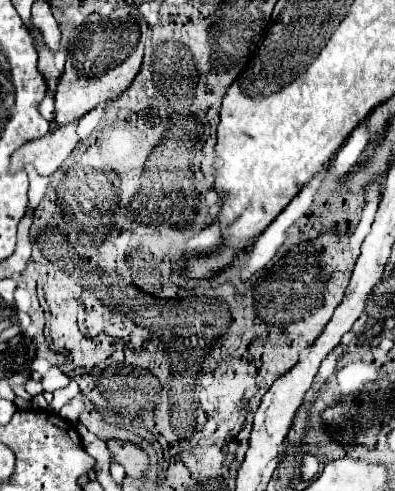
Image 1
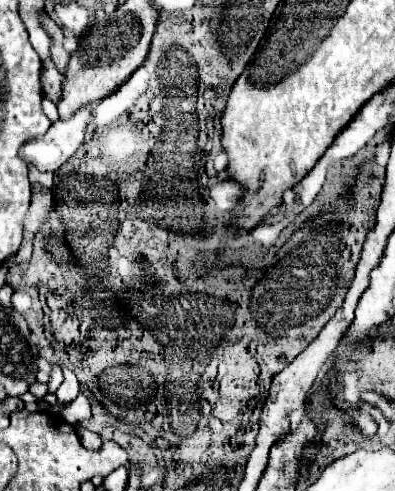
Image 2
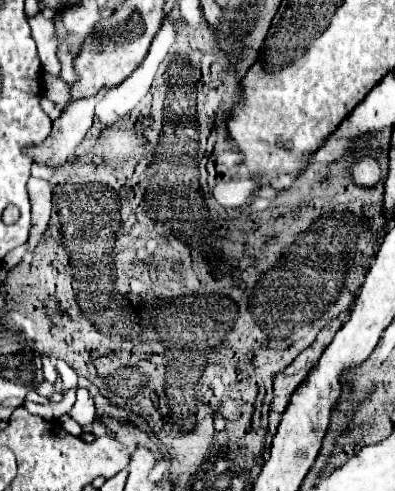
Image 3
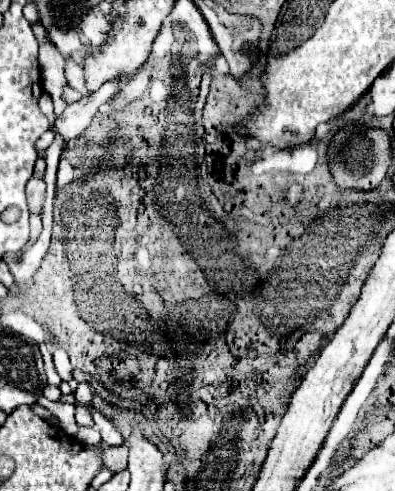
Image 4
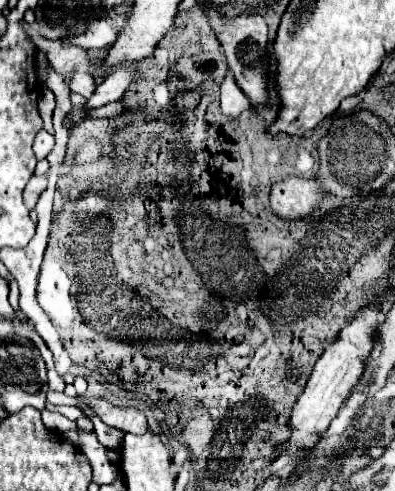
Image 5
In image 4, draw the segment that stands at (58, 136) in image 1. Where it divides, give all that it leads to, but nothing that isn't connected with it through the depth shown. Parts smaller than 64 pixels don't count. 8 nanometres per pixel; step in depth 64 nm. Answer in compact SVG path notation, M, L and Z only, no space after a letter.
M118 78L108 80L108 82L102 84L100 90L96 90L94 94L78 100L78 102L74 102L74 104L70 104L70 106L62 112L62 116L56 120L54 132L58 132L58 134L64 138L66 144L68 144L70 140L78 138L78 136L88 128L88 124L90 124L90 120L94 118L96 110L98 110L102 104L106 104L110 98L114 98L114 96L118 94L120 84L122 84L122 78L120 78L120 81Z

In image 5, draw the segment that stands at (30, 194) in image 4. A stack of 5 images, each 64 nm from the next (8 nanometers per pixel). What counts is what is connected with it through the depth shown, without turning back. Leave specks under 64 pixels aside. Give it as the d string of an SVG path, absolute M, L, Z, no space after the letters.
M42 174L42 176L32 176L30 182L26 184L24 188L24 204L32 210L36 206L36 200L38 196L46 190L46 184L48 184L48 174Z

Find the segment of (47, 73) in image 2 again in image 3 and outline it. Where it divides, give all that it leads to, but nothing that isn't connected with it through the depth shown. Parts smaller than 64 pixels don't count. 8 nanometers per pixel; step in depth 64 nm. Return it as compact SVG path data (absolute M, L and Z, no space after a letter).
M44 76L44 96L56 104L64 104L70 102L70 88L64 80L60 78L52 78L52 76Z

